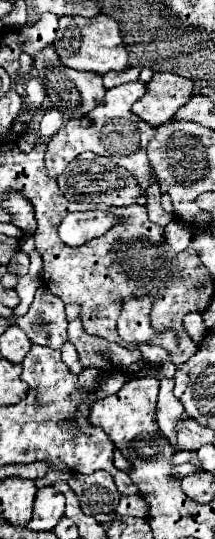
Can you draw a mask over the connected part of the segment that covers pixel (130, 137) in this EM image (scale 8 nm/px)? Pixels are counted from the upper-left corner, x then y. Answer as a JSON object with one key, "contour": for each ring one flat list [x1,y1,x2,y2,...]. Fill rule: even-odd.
{"contour":[[135,80,135,82,127,82,115,88,109,88,105,94,105,102,101,100,93,112,89,112,85,118,79,120,69,120,49,142,47,152,45,152,45,168,49,172,51,178,57,178,65,166,77,158,81,152,91,150,93,154,101,154,111,158,117,166,127,168,129,172,133,172,133,176,137,178,139,186,147,188,149,186,149,174,151,164,147,160,147,144,149,138,153,138,155,128,149,126,145,120,137,118,137,114,133,114,131,106,133,102,137,102,143,94,145,94,145,82,143,80]]}

